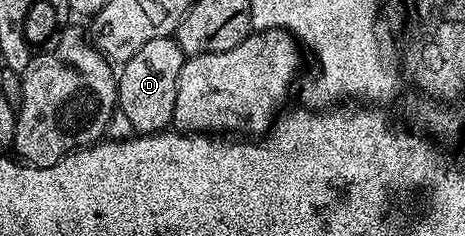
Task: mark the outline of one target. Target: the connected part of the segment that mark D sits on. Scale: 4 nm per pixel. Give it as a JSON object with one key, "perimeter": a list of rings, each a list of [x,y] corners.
{"perimeter":[[[176,37],[147,40],[131,60],[127,60],[119,70],[117,78],[116,109],[131,120],[131,128],[137,134],[160,134],[173,126],[175,96],[179,88],[179,72],[187,55],[182,52]]]}

